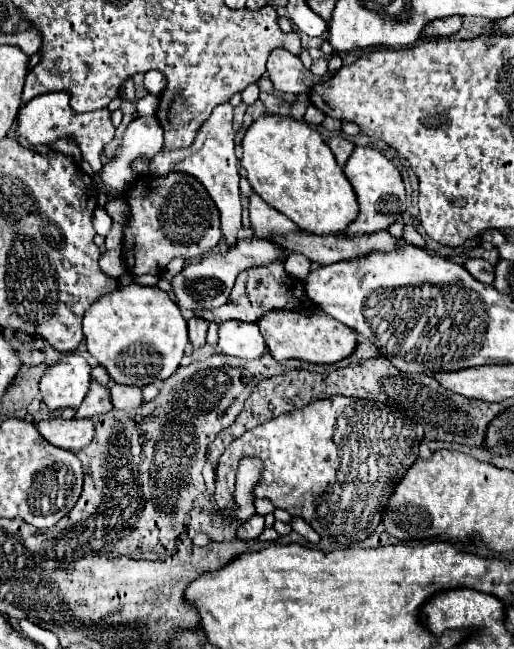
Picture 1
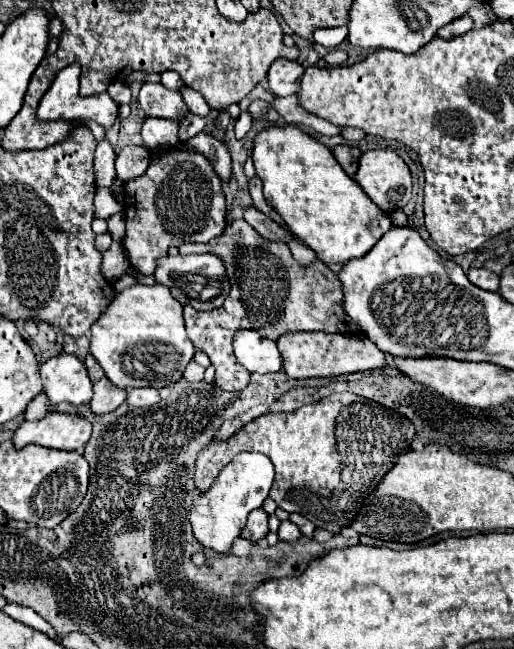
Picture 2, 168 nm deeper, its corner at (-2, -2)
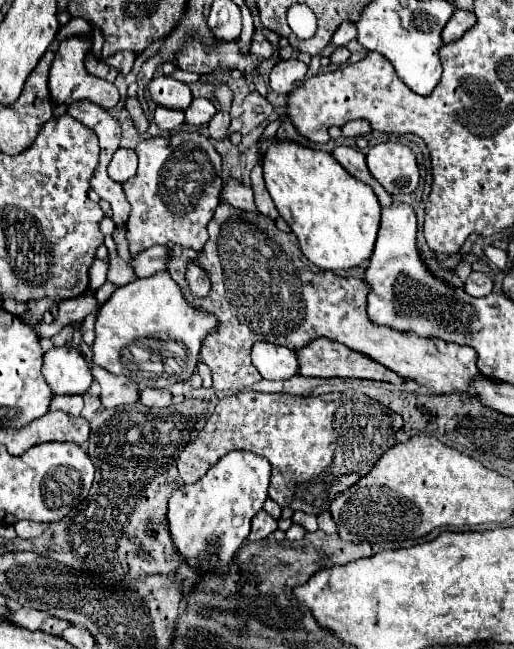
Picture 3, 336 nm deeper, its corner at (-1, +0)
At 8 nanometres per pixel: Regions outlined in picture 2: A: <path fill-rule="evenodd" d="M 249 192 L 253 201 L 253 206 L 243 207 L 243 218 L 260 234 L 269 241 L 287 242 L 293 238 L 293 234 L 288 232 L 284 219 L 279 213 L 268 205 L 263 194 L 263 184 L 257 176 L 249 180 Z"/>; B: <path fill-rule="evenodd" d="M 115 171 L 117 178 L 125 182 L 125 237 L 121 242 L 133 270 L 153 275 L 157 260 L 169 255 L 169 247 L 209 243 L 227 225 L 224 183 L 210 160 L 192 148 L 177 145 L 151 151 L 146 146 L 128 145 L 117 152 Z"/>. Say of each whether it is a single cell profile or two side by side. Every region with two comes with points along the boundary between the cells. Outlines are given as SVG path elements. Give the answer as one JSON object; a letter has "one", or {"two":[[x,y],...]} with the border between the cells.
{"A":{"two":[[252,206],[255,206],[285,227]]},"B":{"two":[[152,151],[145,171],[140,176],[124,181]]}}

